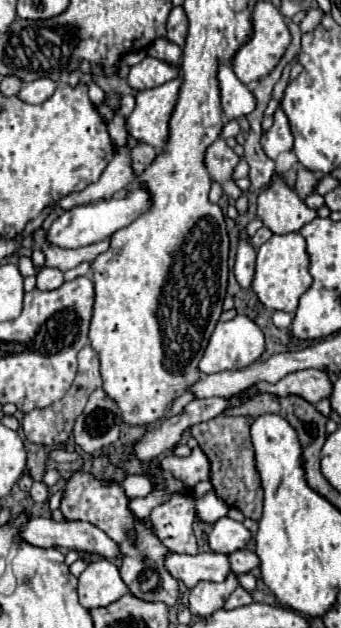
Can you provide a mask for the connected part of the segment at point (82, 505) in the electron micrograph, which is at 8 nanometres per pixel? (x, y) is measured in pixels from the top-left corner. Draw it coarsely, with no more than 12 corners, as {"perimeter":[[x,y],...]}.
{"perimeter":[[74,472],[60,510],[102,528],[122,548],[132,596],[172,606],[178,582],[166,546],[130,516],[110,480]]}

